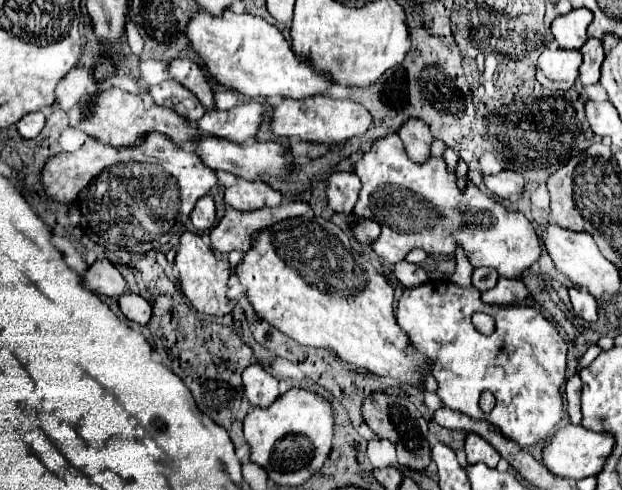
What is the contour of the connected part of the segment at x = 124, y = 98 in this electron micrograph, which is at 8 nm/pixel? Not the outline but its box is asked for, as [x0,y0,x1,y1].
[78,89,200,147]

